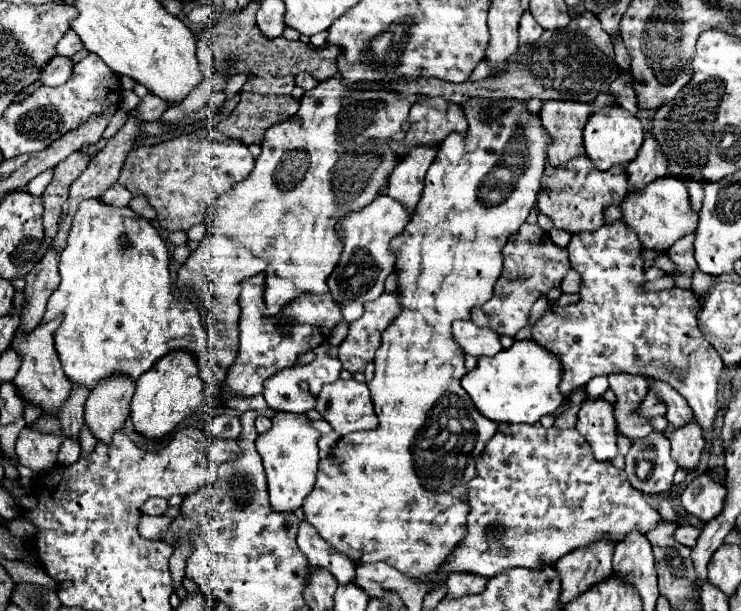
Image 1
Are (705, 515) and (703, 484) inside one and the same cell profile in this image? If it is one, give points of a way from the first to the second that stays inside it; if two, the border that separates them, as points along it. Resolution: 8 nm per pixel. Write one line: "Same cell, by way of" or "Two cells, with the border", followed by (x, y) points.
Same cell, by way of (706, 514)

